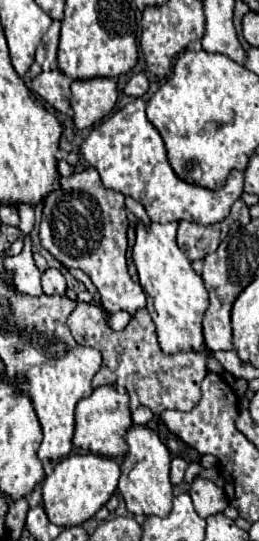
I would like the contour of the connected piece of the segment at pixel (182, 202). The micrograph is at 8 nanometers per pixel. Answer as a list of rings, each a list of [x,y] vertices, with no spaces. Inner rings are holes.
[[[135,99],[133,103],[125,105],[123,109],[115,111],[109,119],[99,123],[91,131],[91,135],[81,143],[81,153],[85,161],[99,171],[105,187],[117,189],[123,195],[131,195],[145,207],[149,219],[157,223],[187,219],[199,225],[211,225],[223,221],[229,215],[231,205],[243,193],[241,171],[231,171],[225,187],[217,191],[181,181],[167,161],[165,145],[159,131],[145,117],[143,99]]]

